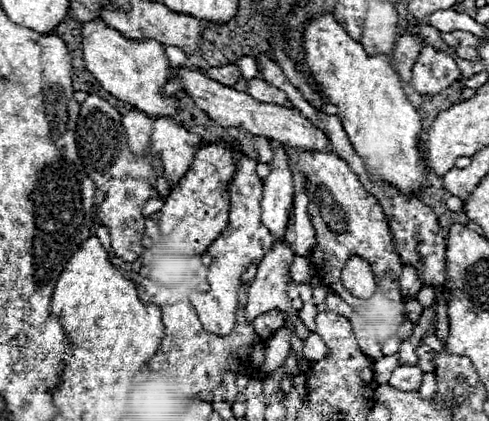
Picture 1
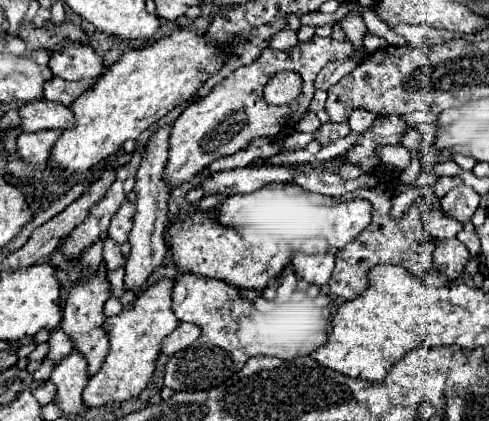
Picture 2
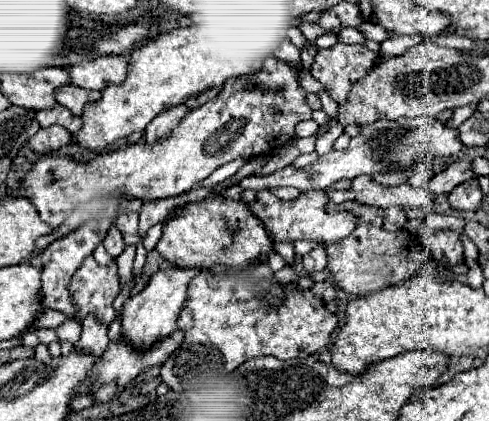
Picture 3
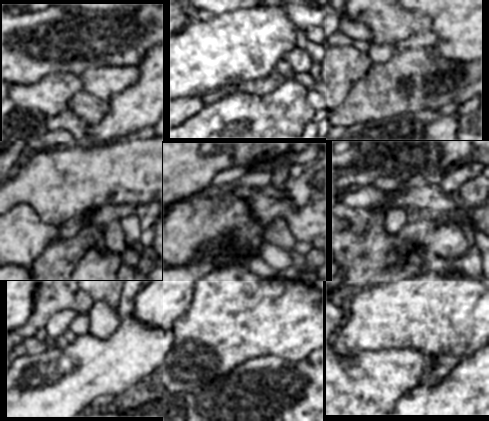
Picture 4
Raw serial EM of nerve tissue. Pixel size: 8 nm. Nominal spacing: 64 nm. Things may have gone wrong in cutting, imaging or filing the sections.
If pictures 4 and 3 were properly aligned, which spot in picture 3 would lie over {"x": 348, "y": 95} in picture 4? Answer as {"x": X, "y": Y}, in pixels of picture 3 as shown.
{"x": 356, "y": 96}

